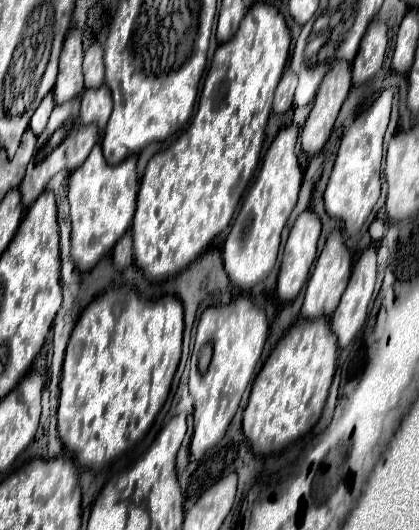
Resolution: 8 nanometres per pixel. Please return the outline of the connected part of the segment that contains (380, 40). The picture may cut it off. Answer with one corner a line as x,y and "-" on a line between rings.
371,21
363,39
361,39
361,47
359,53
353,61
353,85
359,87
365,81
373,79
377,75
377,71
383,65
385,59
385,51
387,51
387,25
383,21

